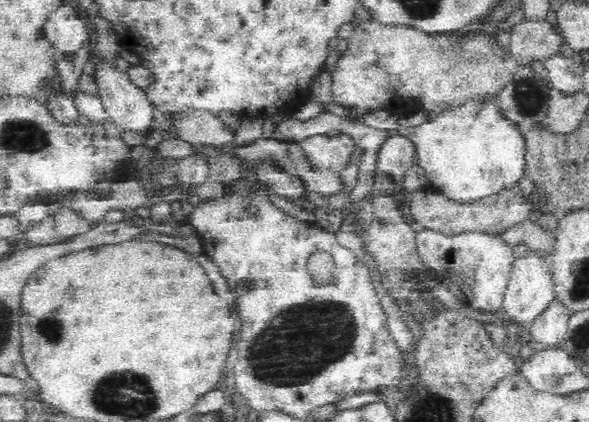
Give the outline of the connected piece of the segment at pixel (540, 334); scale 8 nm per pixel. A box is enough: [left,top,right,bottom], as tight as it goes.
[526,299,571,348]

